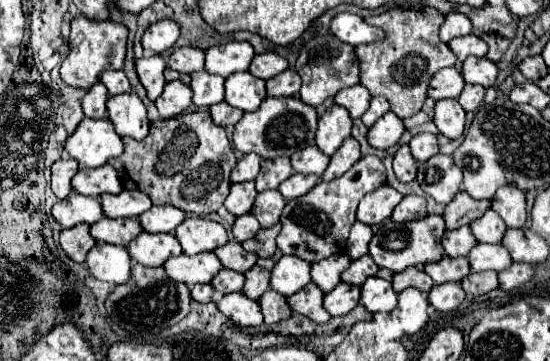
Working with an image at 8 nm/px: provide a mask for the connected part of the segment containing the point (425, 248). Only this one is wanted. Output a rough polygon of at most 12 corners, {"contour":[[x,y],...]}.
{"contour":[[442,215],[384,221],[370,257],[394,273],[444,257]]}

